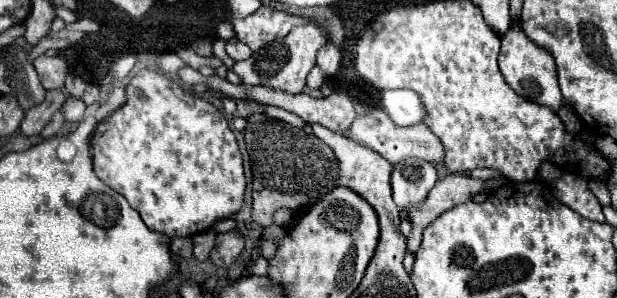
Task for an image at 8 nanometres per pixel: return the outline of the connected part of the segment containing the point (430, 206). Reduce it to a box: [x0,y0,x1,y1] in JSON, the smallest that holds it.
[406,174,504,252]

